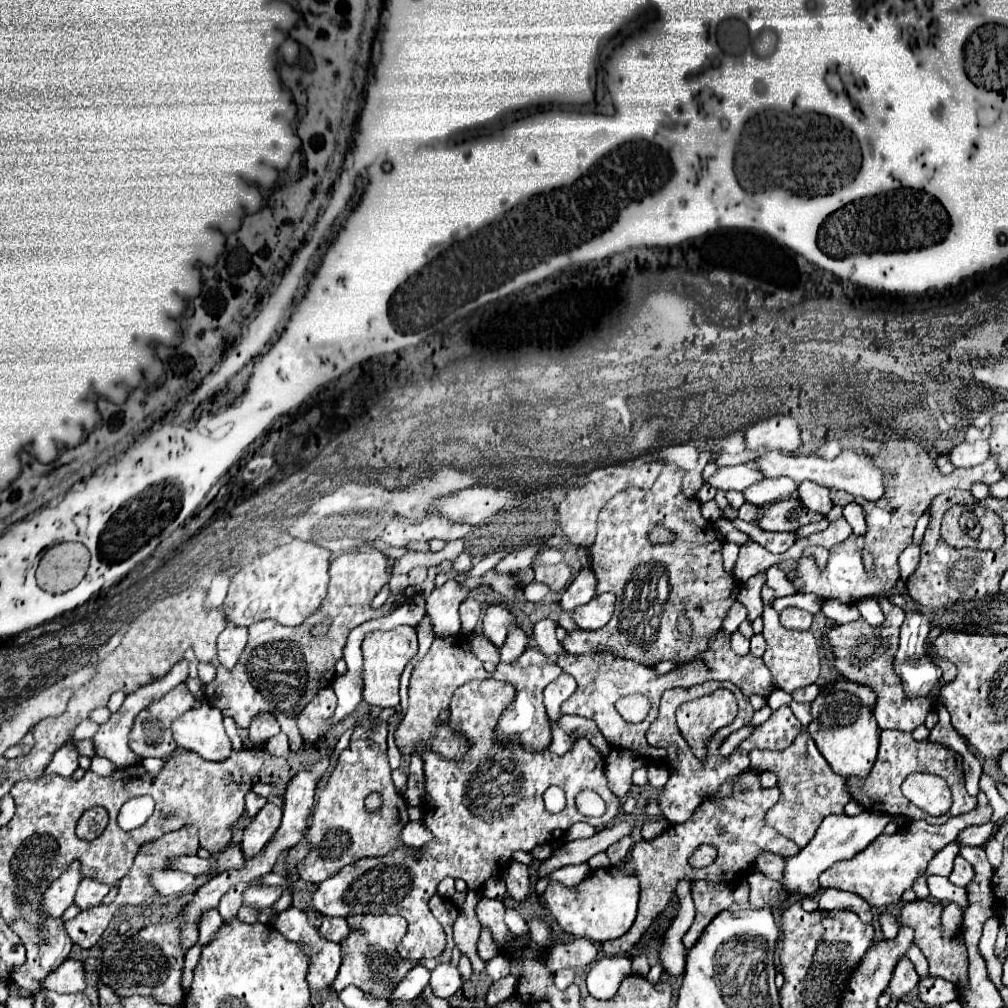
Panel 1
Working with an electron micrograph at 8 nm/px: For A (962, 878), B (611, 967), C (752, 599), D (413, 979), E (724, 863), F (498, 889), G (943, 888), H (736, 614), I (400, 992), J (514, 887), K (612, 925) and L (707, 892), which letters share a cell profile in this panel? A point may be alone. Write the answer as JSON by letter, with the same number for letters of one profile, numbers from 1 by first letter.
{"A":1,"B":2,"C":3,"D":4,"E":5,"F":6,"G":7,"H":8,"I":4,"J":9,"K":10,"L":11}

